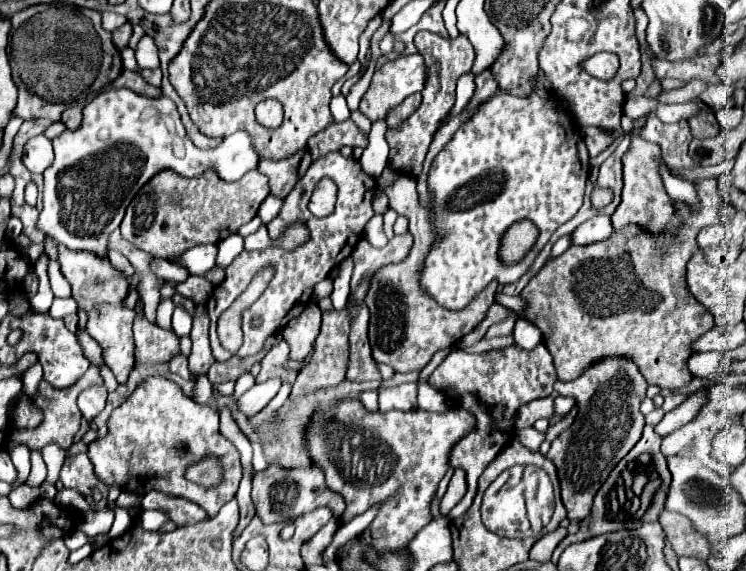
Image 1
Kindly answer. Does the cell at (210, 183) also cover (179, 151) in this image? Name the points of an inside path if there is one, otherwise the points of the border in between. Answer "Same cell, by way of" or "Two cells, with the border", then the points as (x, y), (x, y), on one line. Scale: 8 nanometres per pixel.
Two cells, with the border (161, 172), (171, 170), (184, 178), (196, 179), (201, 178), (201, 175), (204, 175), (207, 171), (214, 171), (218, 178), (226, 182), (238, 180)

